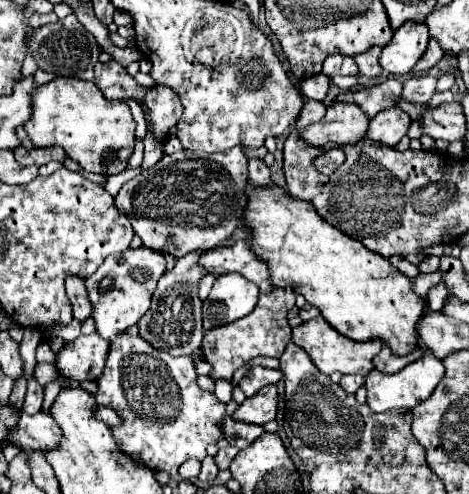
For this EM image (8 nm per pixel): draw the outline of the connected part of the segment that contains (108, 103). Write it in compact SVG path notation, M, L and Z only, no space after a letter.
M57 77L37 87L33 91L33 117L23 127L33 147L59 145L67 157L91 173L121 173L135 147L135 121L129 107L121 101L105 99L95 83L81 79Z

